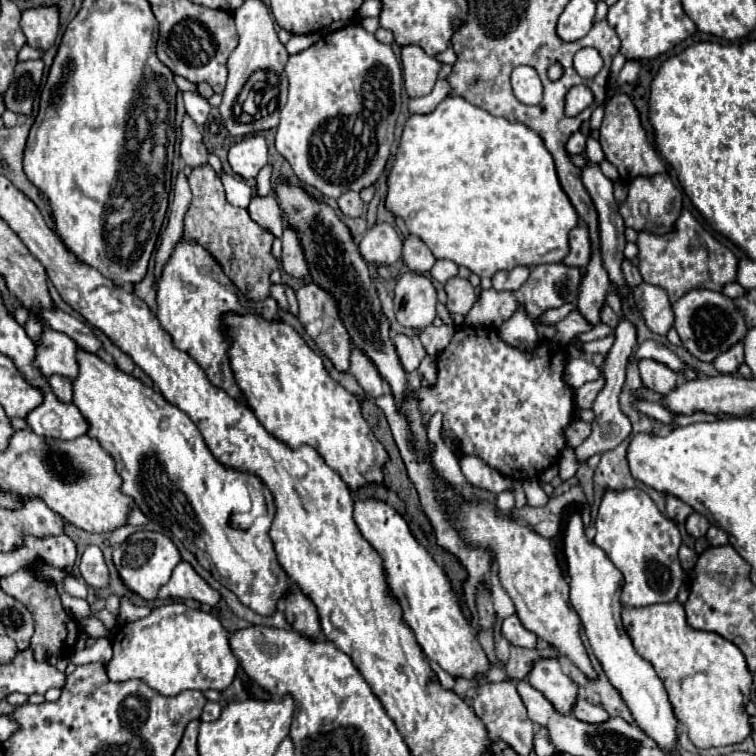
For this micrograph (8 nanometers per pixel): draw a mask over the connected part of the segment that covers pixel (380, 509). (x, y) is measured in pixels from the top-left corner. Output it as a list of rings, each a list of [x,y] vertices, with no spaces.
[[[367,498],[355,502],[353,518],[363,538],[381,556],[387,590],[391,598],[399,602],[403,610],[403,622],[413,630],[425,656],[437,662],[451,676],[471,678],[475,674],[487,674],[489,660],[459,608],[449,578],[445,576],[443,568],[429,556],[429,552],[413,538],[403,516],[387,502]]]

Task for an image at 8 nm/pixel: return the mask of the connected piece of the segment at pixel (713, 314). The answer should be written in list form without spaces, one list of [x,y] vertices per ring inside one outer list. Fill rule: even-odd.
[[[709,290],[687,292],[685,296],[681,296],[681,300],[673,302],[673,314],[675,314],[673,328],[677,330],[683,348],[703,362],[713,362],[721,352],[739,342],[747,332],[745,320],[735,308],[733,300],[721,292]]]

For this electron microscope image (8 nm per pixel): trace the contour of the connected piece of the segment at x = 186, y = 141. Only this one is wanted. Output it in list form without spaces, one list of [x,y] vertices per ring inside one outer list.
[[[185,114],[181,124],[181,160],[193,168],[207,164],[207,148],[203,146],[201,132],[189,114]]]

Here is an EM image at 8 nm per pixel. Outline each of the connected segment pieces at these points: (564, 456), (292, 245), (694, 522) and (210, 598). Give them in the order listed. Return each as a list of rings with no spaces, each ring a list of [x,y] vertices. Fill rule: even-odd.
[[[565,448],[559,456],[559,478],[561,480],[569,480],[571,476],[575,476],[577,468],[579,468],[579,460],[575,456],[575,448]]]
[[[285,224],[285,232],[283,232],[281,264],[295,278],[303,278],[307,274],[307,270],[309,270],[307,264],[305,264],[305,254],[303,254],[297,230],[293,230],[289,224]]]
[[[693,512],[693,514],[685,520],[685,528],[687,528],[687,532],[689,532],[693,538],[701,538],[701,536],[705,536],[705,532],[707,532],[707,528],[709,528],[709,520],[707,520],[703,514]]]
[[[179,562],[171,574],[171,580],[161,586],[159,598],[179,598],[179,600],[197,600],[201,604],[215,606],[221,600],[221,594],[213,590],[189,562]]]

